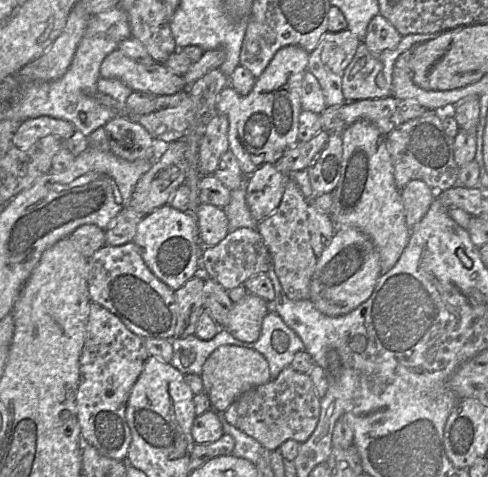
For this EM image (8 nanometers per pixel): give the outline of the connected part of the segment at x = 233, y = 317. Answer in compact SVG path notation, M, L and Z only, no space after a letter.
M248 293L234 303L229 312L227 330L242 342L255 342L261 334L262 321L271 310L263 298Z

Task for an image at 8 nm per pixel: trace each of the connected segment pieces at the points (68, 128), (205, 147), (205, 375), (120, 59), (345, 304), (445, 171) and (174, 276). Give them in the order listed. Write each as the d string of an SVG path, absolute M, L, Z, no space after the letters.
M39 116L20 122L13 136L13 143L21 150L30 148L38 139L52 134L62 141L70 138L75 128L69 121L51 116Z
M215 113L209 119L198 150L201 176L212 175L221 156L229 149L228 129L226 115Z
M235 345L218 347L205 361L201 378L204 392L211 403L211 409L216 413L224 413L244 392L271 380L269 364L261 353Z
M115 49L105 56L100 65L100 76L118 79L132 91L146 91L156 96L172 95L188 88L183 75L178 75L164 63L140 64Z
M355 227L339 228L318 257L309 300L327 316L345 315L371 296L381 275L380 256L370 237Z
M427 111L386 135L386 146L394 168L394 180L401 190L411 180L422 180L434 191L443 191L458 183L459 168L454 160L454 138L447 135L441 116Z
M165 204L143 217L139 222L133 242L153 274L173 291L201 273L203 246L200 243L198 225L189 213Z

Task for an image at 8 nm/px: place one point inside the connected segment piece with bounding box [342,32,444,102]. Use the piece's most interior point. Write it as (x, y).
(369, 76)

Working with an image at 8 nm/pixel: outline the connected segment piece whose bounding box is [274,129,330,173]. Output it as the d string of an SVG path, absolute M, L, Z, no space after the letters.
M322 129L311 140L297 142L274 163L276 168L283 173L293 173L307 169L316 155L325 147L329 134L325 129Z

